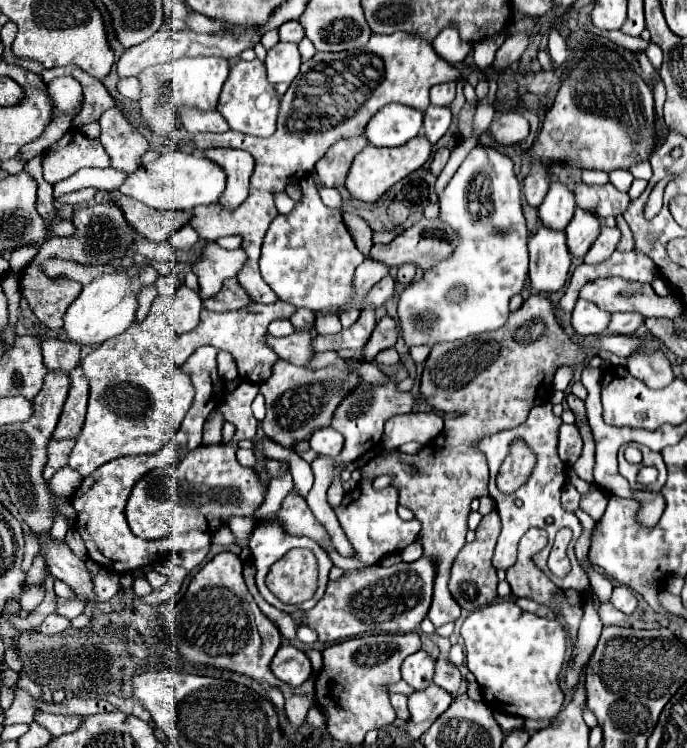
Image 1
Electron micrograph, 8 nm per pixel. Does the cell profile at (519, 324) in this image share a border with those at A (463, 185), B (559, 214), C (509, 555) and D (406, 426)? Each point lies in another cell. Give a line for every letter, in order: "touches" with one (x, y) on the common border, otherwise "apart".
A: touches (473, 335)
B: apart
C: touches (497, 433)
D: touches (438, 434)

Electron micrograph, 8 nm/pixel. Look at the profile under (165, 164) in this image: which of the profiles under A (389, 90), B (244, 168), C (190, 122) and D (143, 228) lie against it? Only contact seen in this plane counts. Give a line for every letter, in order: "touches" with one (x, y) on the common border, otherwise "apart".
A: touches (205, 205)
B: touches (221, 170)
C: apart
D: touches (150, 206)

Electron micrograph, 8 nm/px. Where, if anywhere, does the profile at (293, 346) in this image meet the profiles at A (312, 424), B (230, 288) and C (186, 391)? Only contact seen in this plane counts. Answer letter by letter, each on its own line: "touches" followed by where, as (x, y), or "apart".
A: touches (292, 363)
B: apart
C: apart

